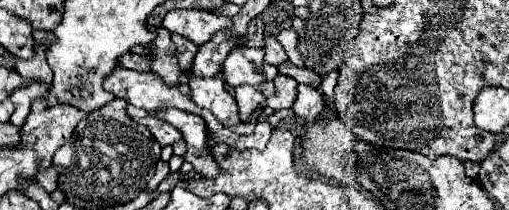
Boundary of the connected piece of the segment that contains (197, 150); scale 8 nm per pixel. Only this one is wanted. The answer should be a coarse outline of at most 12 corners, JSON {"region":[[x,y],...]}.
{"region":[[160,110],[188,144],[184,158],[202,178],[218,176],[206,124],[182,110]]}

